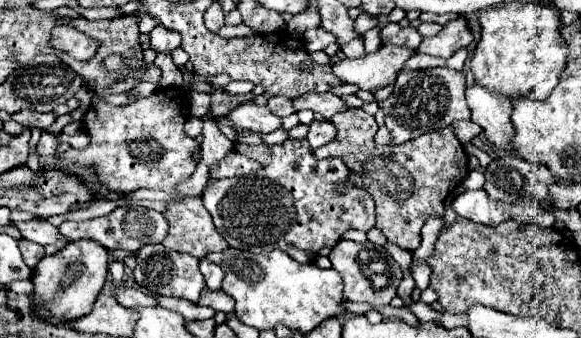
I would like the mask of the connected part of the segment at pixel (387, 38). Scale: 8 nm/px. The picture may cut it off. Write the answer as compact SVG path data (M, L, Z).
M389 23L387 27L383 27L379 31L379 37L383 43L393 43L393 45L401 45L401 47L413 47L417 49L417 45L421 43L421 33L413 27L399 27L397 23Z

